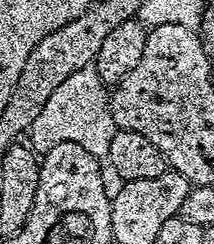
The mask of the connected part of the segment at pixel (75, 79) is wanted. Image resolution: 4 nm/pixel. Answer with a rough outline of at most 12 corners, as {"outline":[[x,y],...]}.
{"outline":[[93,67],[66,77],[29,129],[46,151],[65,138],[107,158],[118,130]]}

